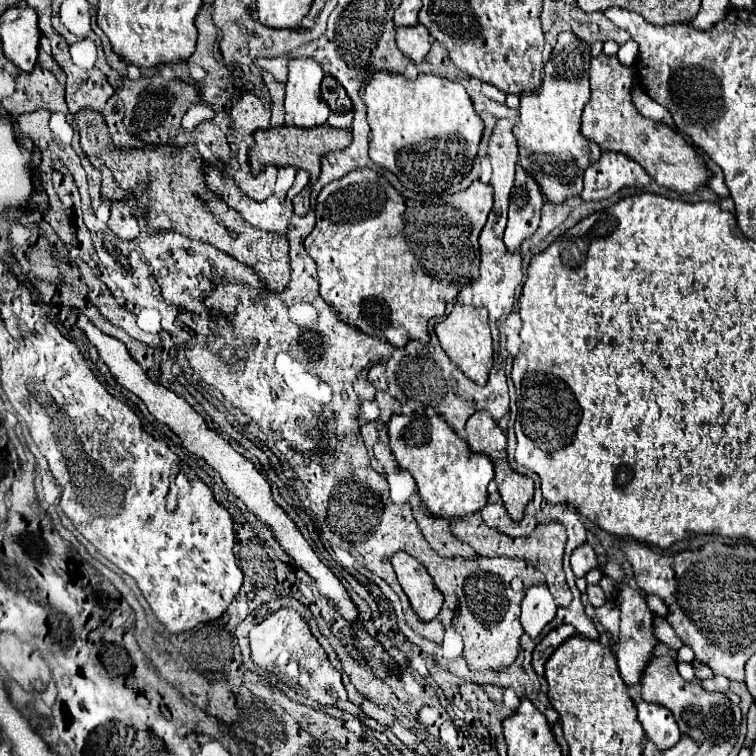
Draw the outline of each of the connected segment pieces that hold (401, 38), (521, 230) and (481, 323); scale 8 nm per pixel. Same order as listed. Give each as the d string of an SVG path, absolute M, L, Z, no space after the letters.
M418 23L414 27L398 27L396 43L406 57L410 57L414 63L422 63L430 51L432 39L430 39L428 29Z
M516 165L516 181L510 195L508 227L504 233L504 243L508 249L518 249L520 243L538 229L542 205L544 195L540 191L540 185L520 165Z
M454 305L452 313L442 323L438 323L434 331L444 351L448 351L448 357L452 359L452 363L456 363L460 371L464 371L464 375L468 375L474 383L486 385L488 373L492 367L492 355L494 355L492 335L488 327L488 309L472 307L472 305Z

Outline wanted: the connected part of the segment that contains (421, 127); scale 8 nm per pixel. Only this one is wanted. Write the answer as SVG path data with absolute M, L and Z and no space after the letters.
M374 71L360 89L360 97L368 107L368 125L372 129L372 161L392 171L406 189L416 193L442 193L450 185L460 183L470 173L482 139L484 121L474 111L466 89L458 81L442 79L432 73L420 73L416 79L406 79L398 73Z

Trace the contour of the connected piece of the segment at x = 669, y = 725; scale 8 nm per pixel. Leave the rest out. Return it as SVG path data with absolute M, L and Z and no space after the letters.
M638 701L638 721L642 723L648 739L660 749L666 751L680 739L680 729L672 719L672 713L666 707Z

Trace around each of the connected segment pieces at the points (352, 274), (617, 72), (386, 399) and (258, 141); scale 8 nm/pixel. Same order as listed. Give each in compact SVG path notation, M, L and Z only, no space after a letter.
M352 171L346 177L332 181L330 185L324 187L324 191L318 195L316 201L316 227L314 231L306 237L306 251L308 255L312 255L312 259L318 265L318 277L320 277L320 297L332 305L344 323L358 327L362 333L366 335L374 335L374 337L384 337L390 345L394 347L404 347L408 341L418 339L418 341L428 341L428 321L432 317L440 317L444 315L444 307L448 301L452 301L460 287L466 283L474 283L478 279L478 267L480 267L480 247L478 247L478 235L486 223L486 217L492 209L492 187L484 185L482 181L474 181L466 191L456 193L456 195L444 195L434 203L418 203L412 199L404 199L390 183L388 179L384 179L382 175L374 173L374 171Z
M600 53L596 59L592 59L590 65L592 97L584 107L582 133L606 151L626 153L628 157L636 159L658 185L680 193L694 193L700 185L706 185L712 175L706 161L690 143L686 143L686 139L676 129L668 127L666 123L646 119L636 111L636 107L630 101L632 83L634 71L630 67L620 65L616 57Z
M378 391L378 393L376 393L376 401L378 401L378 405L380 405L380 419L382 419L384 423L390 421L390 415L400 413L400 403L398 403L390 393Z
M328 123L320 127L312 127L312 131L304 131L300 127L270 127L254 133L254 147L250 151L250 167L254 173L260 173L266 165L276 165L276 167L296 167L304 169L310 173L310 179L314 181L320 173L320 159L326 153L346 149L352 143L352 133L350 129L336 129L330 127Z

